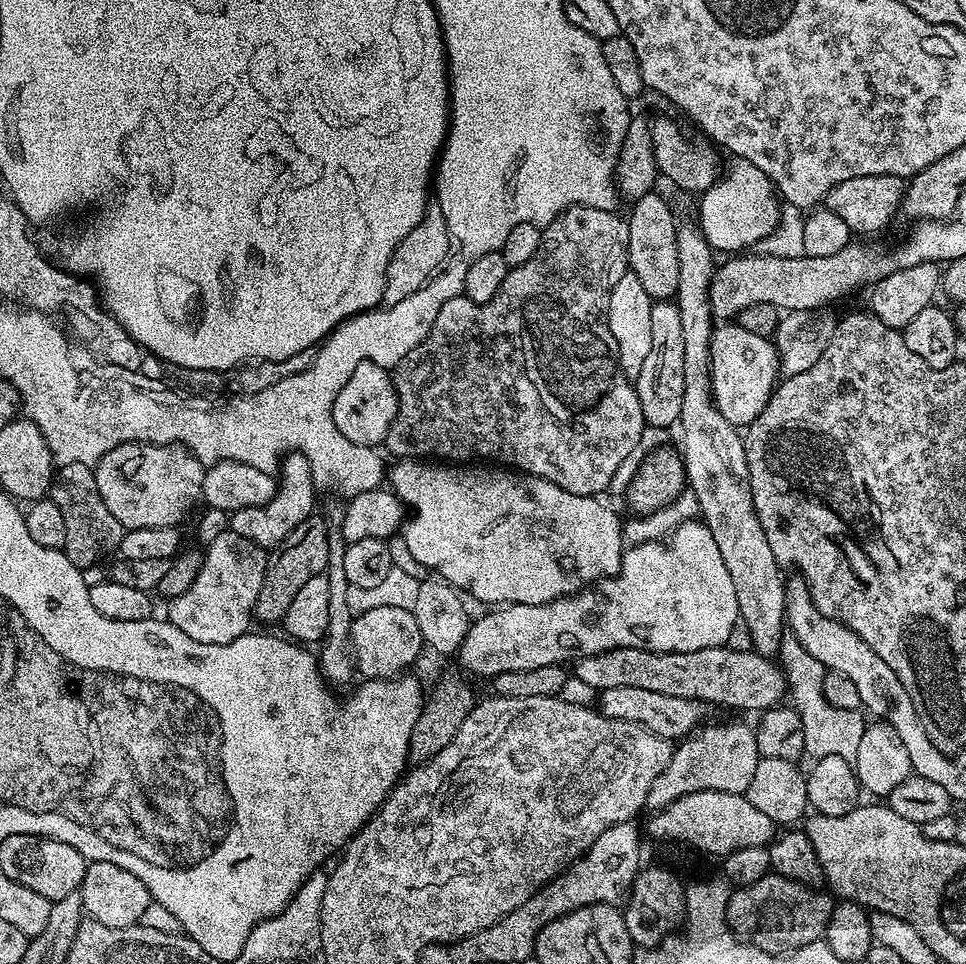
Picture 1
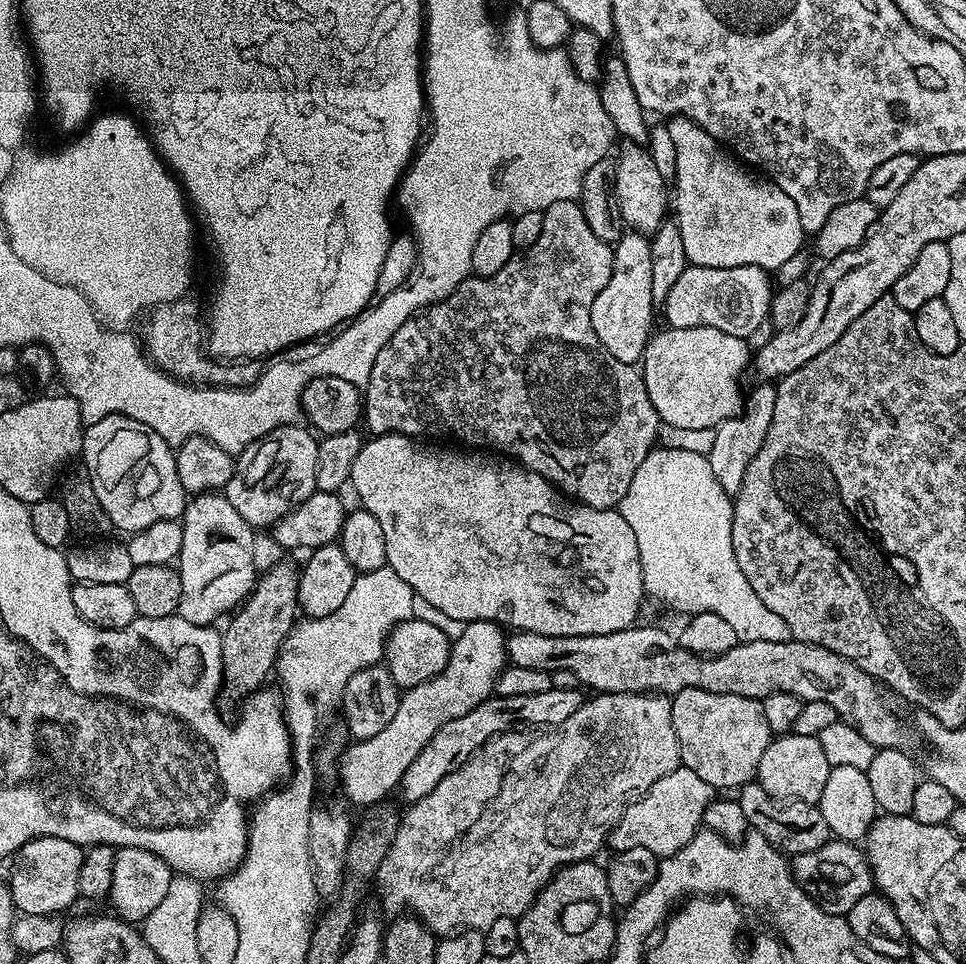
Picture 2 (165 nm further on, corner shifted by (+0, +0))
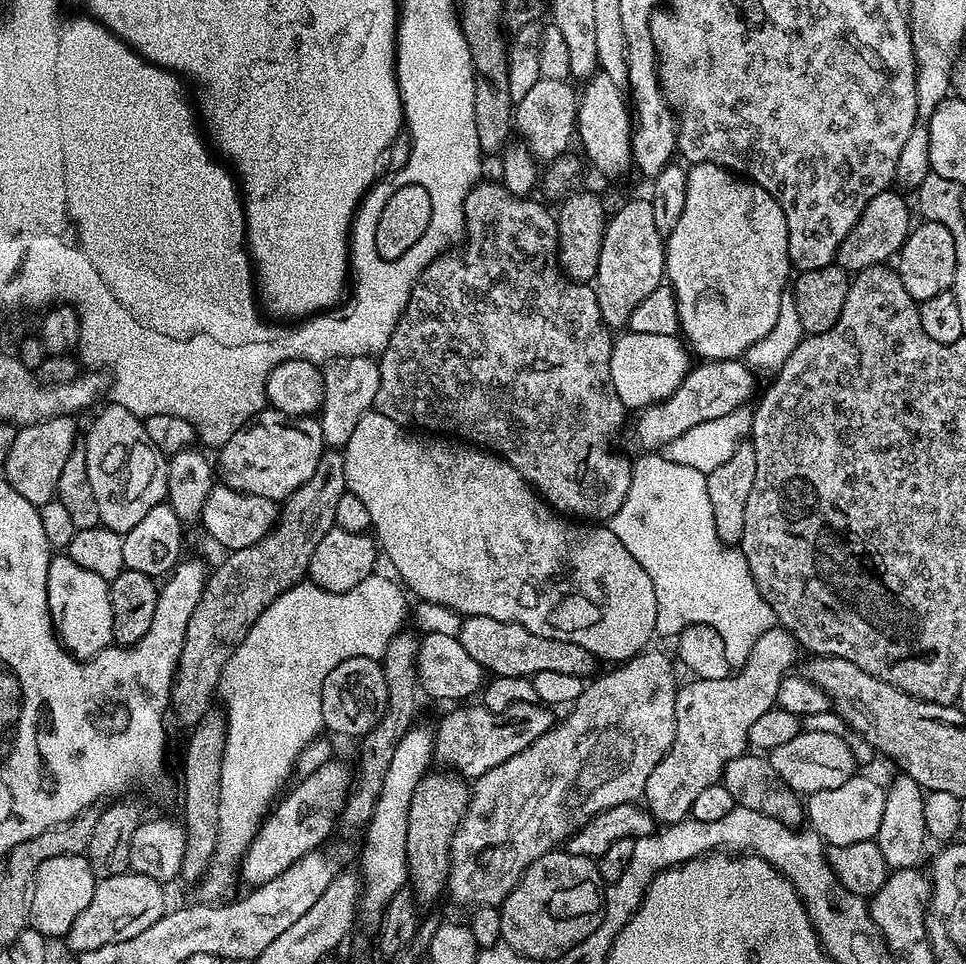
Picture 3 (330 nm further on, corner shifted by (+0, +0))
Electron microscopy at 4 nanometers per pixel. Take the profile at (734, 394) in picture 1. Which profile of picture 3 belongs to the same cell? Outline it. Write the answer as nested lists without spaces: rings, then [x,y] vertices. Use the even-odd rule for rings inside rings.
[[[625,331],[620,335],[612,341],[610,382],[625,409],[648,408],[652,404],[662,402],[670,394],[674,394],[674,390],[678,390],[678,386],[690,370],[689,349],[676,336],[638,334],[630,331]]]

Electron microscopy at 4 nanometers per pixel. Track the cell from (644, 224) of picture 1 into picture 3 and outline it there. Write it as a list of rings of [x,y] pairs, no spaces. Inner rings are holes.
[[[595,71],[583,81],[576,106],[576,133],[578,144],[584,147],[588,160],[604,176],[620,176],[632,163],[633,119],[622,90],[614,86],[606,74]]]

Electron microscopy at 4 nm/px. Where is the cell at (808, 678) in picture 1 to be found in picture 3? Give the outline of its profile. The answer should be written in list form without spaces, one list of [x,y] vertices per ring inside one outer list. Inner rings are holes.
[[[656,452],[639,458],[638,462],[633,463],[630,490],[608,526],[622,546],[633,554],[635,561],[650,575],[657,603],[656,633],[659,637],[674,638],[691,624],[710,625],[722,636],[726,660],[731,666],[743,666],[758,638],[762,638],[766,630],[777,627],[778,621],[774,610],[764,601],[754,578],[748,572],[743,552],[739,547],[721,542],[717,527],[714,526],[707,475],[696,468],[664,460]]]

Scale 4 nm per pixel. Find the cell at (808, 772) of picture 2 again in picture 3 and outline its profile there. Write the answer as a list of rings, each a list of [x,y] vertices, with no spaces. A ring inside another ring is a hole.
[[[802,730],[797,736],[790,738],[790,742],[771,749],[770,759],[774,770],[778,770],[778,778],[782,778],[782,782],[786,782],[786,786],[793,788],[797,794],[811,794],[818,790],[834,790],[838,786],[842,786],[842,782],[850,782],[850,778],[857,775],[858,772],[856,756],[852,753],[851,746],[835,730],[827,732]]]

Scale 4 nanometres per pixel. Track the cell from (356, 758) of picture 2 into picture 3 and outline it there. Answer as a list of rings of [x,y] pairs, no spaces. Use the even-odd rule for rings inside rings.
[[[339,758],[328,760],[318,766],[314,774],[303,777],[299,781],[300,785],[284,801],[281,799],[261,820],[243,859],[239,861],[239,879],[245,880],[248,886],[270,882],[303,855],[319,849],[329,839],[327,836],[331,834],[332,827],[337,827],[353,779],[353,769],[349,765],[347,768]]]

